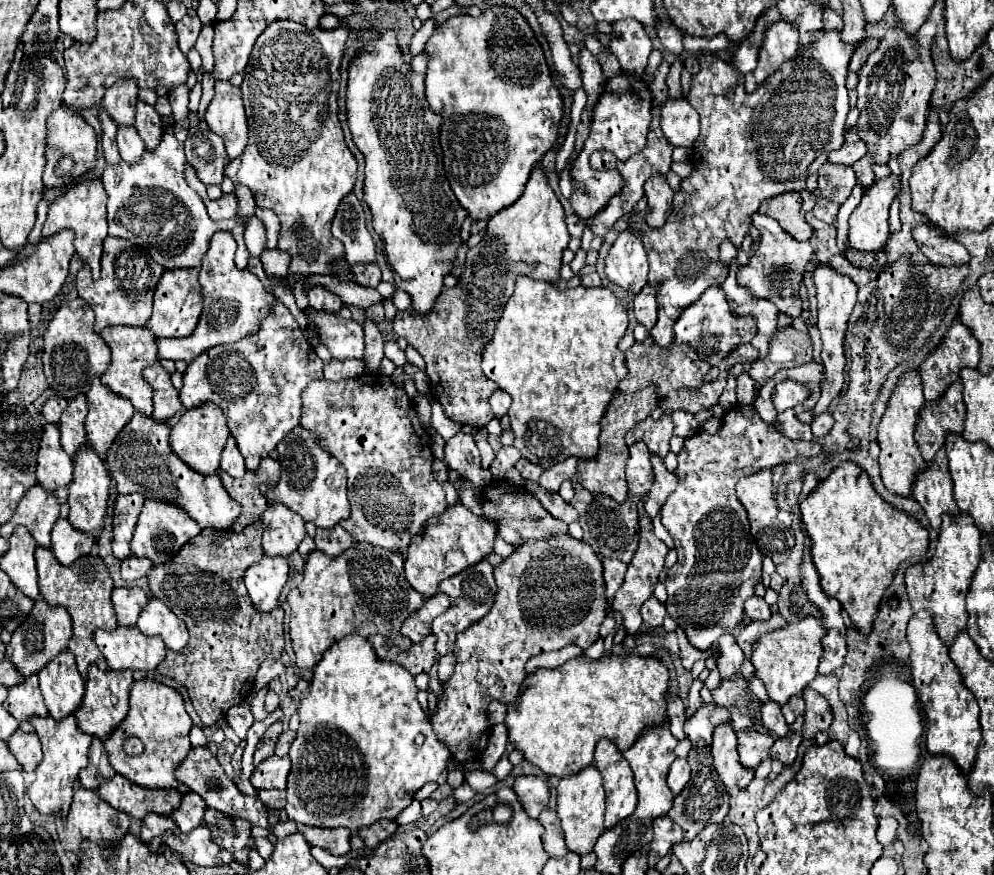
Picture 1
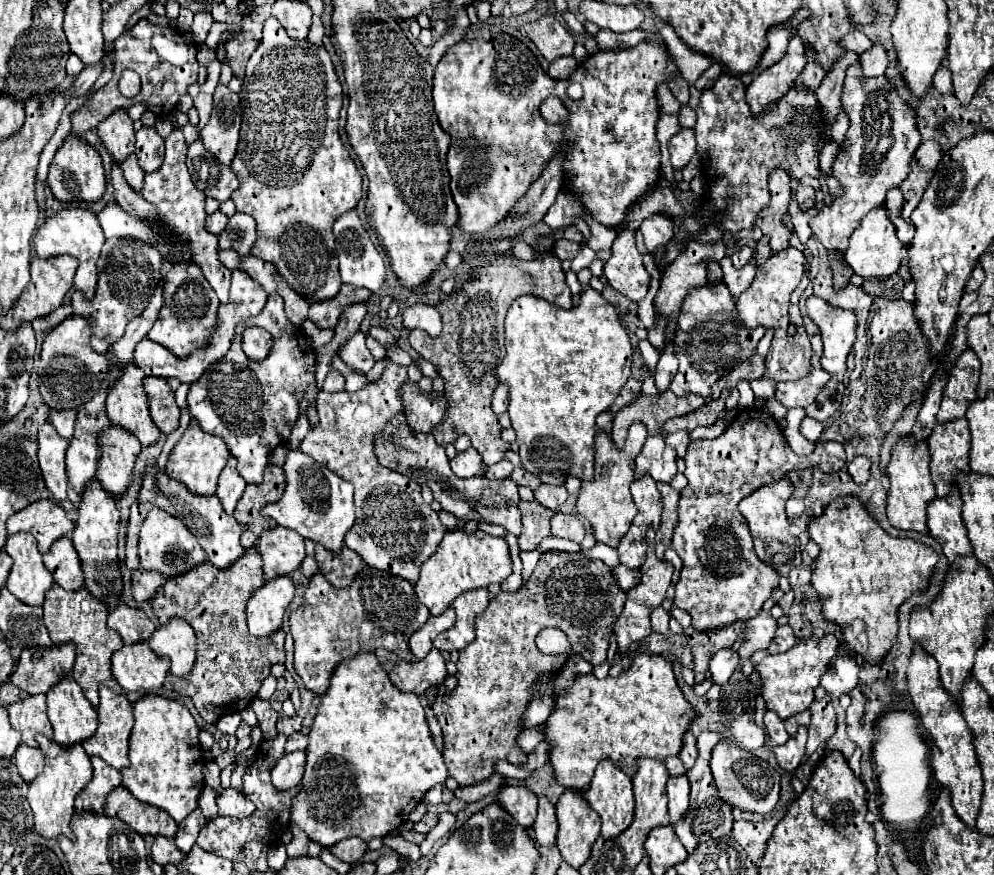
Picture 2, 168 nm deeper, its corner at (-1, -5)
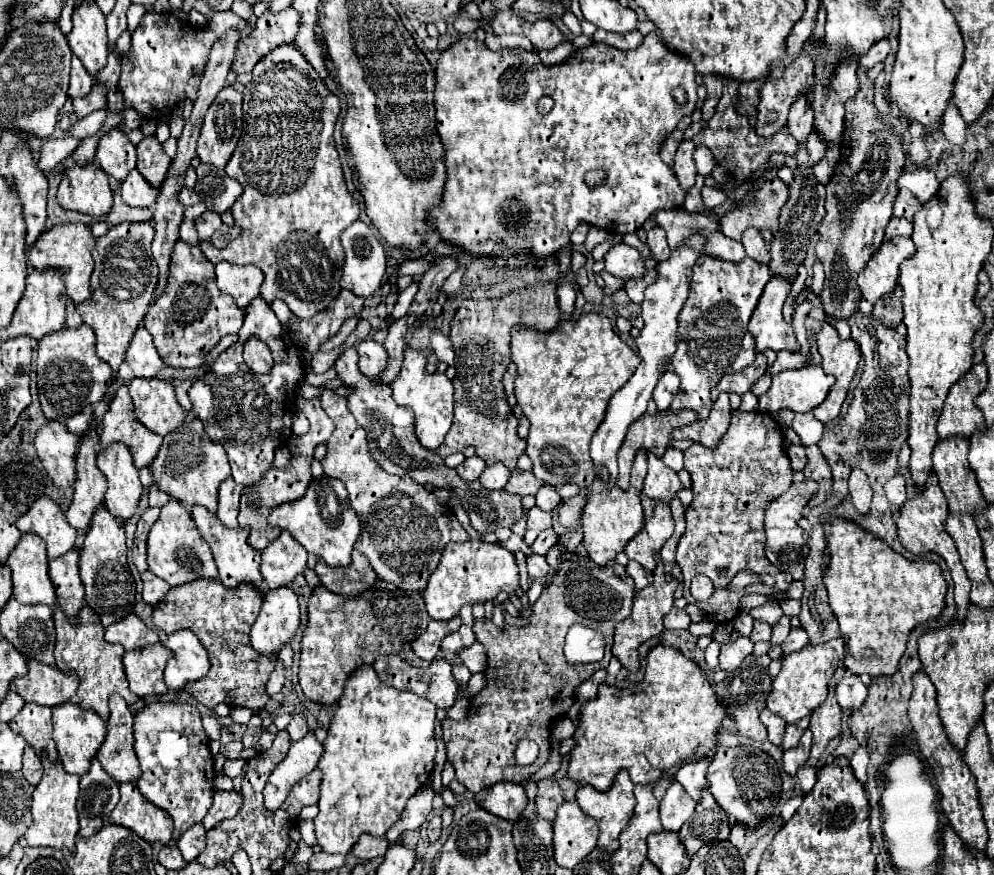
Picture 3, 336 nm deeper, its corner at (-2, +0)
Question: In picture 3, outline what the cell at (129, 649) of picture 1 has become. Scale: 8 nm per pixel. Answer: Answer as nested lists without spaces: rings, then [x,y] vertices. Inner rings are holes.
[[[153,644],[141,650],[125,652],[123,664],[131,692],[135,692],[139,698],[167,694],[163,670],[169,658],[171,650],[165,648],[163,644]]]

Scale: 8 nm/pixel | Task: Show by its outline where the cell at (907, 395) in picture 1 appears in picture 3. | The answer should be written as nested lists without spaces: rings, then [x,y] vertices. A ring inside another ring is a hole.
[[[931,474],[927,484],[925,484],[925,490],[923,492],[917,492],[913,500],[909,500],[899,516],[897,516],[897,532],[899,532],[899,540],[901,544],[913,552],[913,554],[923,554],[923,552],[937,552],[939,556],[943,556],[943,560],[947,562],[949,570],[951,570],[951,578],[953,578],[953,584],[955,584],[955,602],[957,602],[957,618],[959,622],[963,622],[967,618],[967,608],[969,608],[969,590],[971,590],[971,582],[965,574],[965,568],[959,560],[959,552],[955,548],[955,542],[953,538],[945,532],[945,522],[947,522],[947,516],[949,516],[949,510],[947,510],[947,500],[943,496],[943,490],[939,488],[937,484],[937,476]]]

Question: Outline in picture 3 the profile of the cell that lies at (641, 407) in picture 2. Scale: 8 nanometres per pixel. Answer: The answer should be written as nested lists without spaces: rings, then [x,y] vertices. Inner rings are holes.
[[[665,410],[665,412],[657,412],[657,416],[643,414],[635,424],[631,424],[627,438],[619,450],[619,480],[617,480],[617,484],[623,490],[629,488],[631,466],[633,466],[633,460],[641,448],[645,452],[655,454],[657,458],[663,458],[663,452],[667,452],[667,448],[671,444],[671,432],[675,428],[681,428],[695,420],[697,420],[697,414],[693,410],[679,410],[679,412]]]

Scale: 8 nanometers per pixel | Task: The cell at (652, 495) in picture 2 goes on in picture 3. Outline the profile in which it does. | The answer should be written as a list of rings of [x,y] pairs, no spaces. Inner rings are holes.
[[[641,496],[643,510],[645,510],[645,526],[643,530],[625,546],[625,554],[629,560],[639,562],[647,572],[653,572],[657,562],[655,554],[661,552],[663,544],[671,538],[675,524],[671,520],[669,504],[661,500],[651,500]]]

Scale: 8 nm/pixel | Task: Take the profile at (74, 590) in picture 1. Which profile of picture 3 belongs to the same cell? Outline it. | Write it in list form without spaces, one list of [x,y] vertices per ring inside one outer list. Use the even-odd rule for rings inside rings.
[[[83,606],[79,612],[79,624],[73,624],[59,608],[55,608],[55,630],[57,630],[57,644],[55,644],[55,662],[59,670],[63,672],[75,672],[79,676],[79,688],[77,688],[77,698],[79,706],[93,710],[99,714],[103,720],[107,720],[109,714],[109,696],[111,694],[121,694],[129,708],[139,700],[129,690],[125,672],[123,672],[123,648],[121,644],[107,644],[103,640],[105,628],[99,622],[99,616]]]

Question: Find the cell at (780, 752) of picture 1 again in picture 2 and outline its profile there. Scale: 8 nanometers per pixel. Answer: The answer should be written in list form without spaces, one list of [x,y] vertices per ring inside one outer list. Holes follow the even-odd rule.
[[[798,727],[796,735],[792,735],[786,741],[786,745],[774,747],[778,765],[788,773],[794,773],[798,769],[798,765],[804,759],[804,751],[806,751],[806,727]]]

